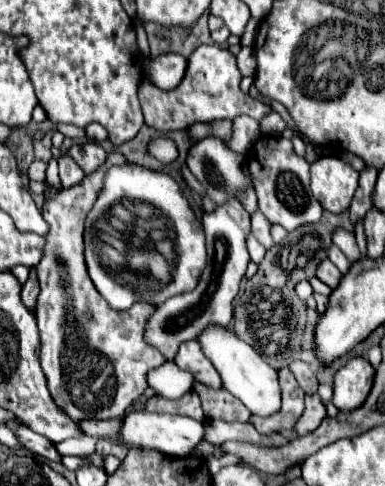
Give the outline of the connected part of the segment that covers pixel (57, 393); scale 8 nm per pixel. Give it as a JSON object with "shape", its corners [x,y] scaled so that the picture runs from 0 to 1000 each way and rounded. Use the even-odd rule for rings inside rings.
{"shape":[[[286,313],[275,337],[255,358],[244,358],[244,366],[218,366],[208,379],[166,387],[145,407],[119,412],[109,428],[109,444],[130,461],[130,477],[114,486],[114,523],[94,547],[104,576],[104,609],[94,626],[104,753],[145,835],[197,872],[208,864],[317,860],[327,840],[384,798],[379,770],[426,749],[421,728],[395,712],[379,712],[369,700],[379,654],[390,654],[390,638],[405,630],[353,621],[327,642],[291,638],[255,597],[244,597],[213,531],[218,449],[244,420],[255,383],[265,383],[275,342],[296,342],[296,333],[327,329],[306,313]]]}

